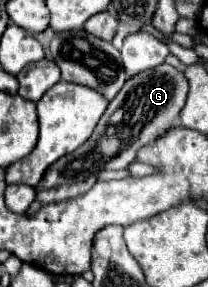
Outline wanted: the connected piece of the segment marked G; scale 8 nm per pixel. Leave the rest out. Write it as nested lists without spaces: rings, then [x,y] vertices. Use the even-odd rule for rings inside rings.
[[[160,64],[156,68],[132,76],[130,80],[126,80],[116,98],[108,104],[90,140],[86,140],[86,144],[82,144],[82,148],[74,150],[70,156],[56,160],[44,172],[42,180],[36,186],[36,192],[56,188],[60,184],[80,182],[84,178],[96,176],[100,170],[106,168],[108,170],[126,168],[130,162],[136,160],[138,148],[166,134],[178,122],[178,114],[186,102],[186,94],[188,94],[188,78],[184,76],[184,72],[180,72],[170,64]]]

